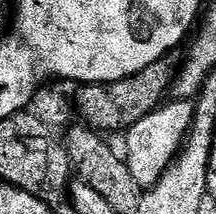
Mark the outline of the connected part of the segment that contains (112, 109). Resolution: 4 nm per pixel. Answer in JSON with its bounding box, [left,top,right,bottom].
[73,51,181,134]

